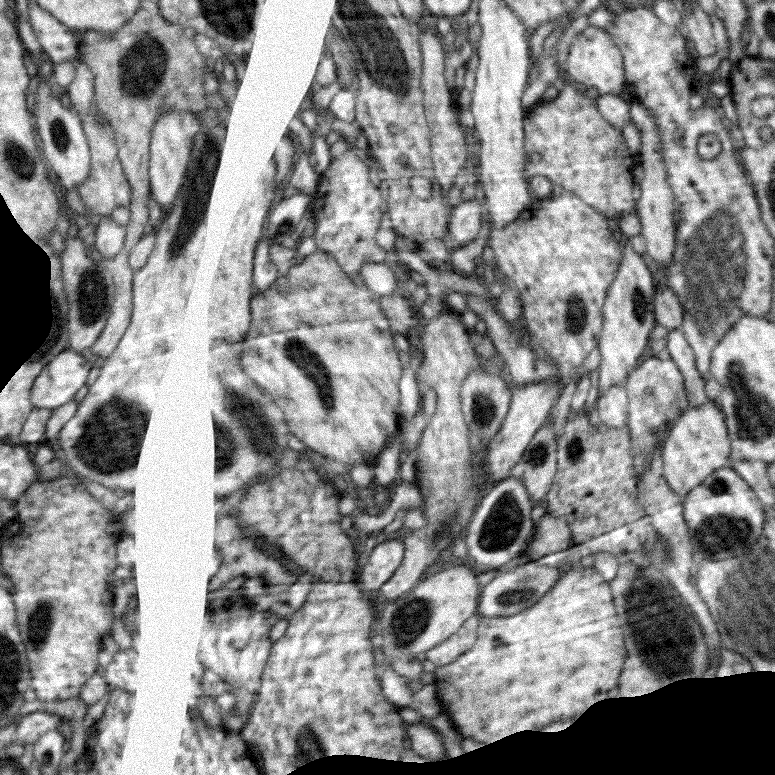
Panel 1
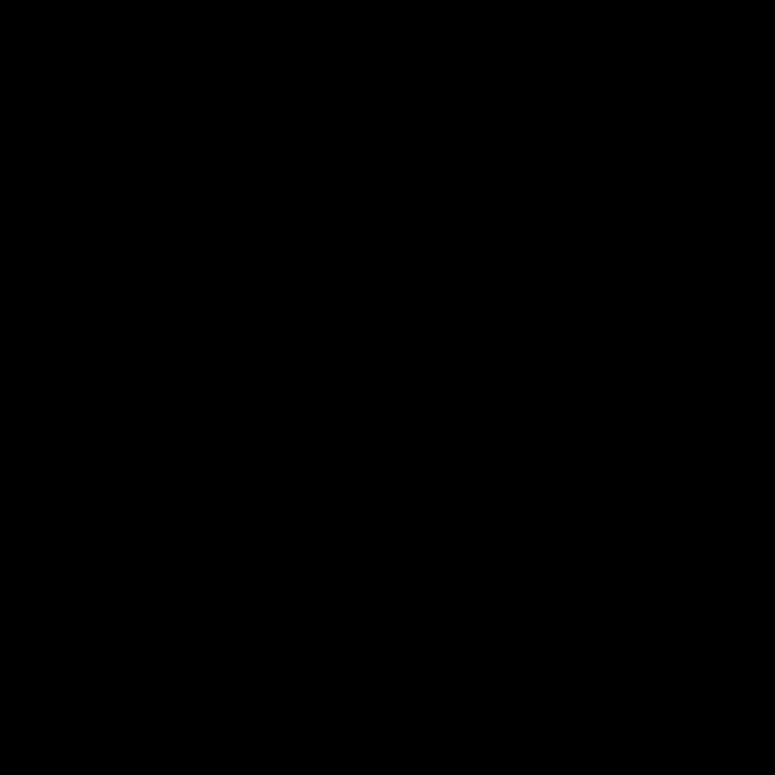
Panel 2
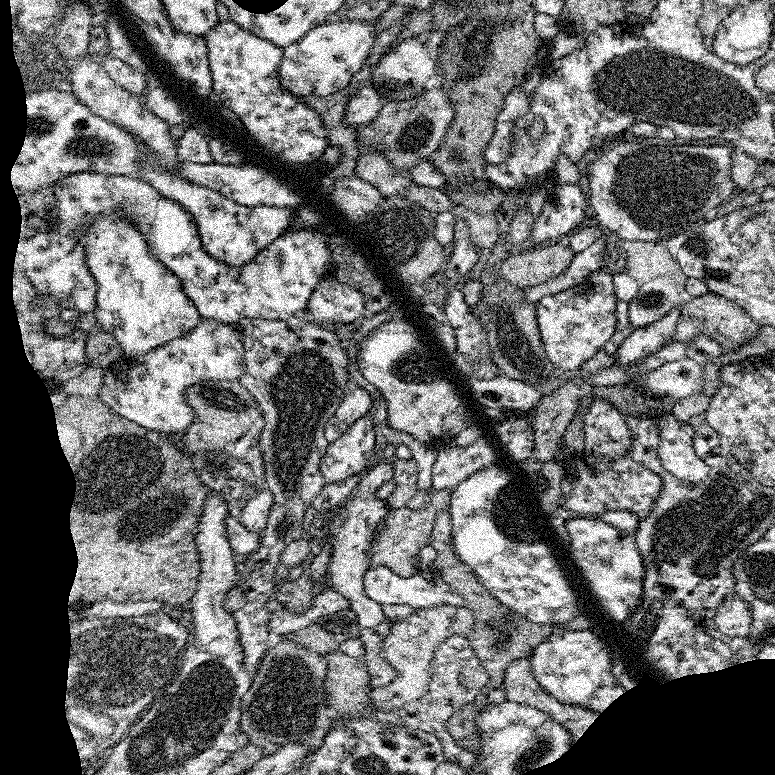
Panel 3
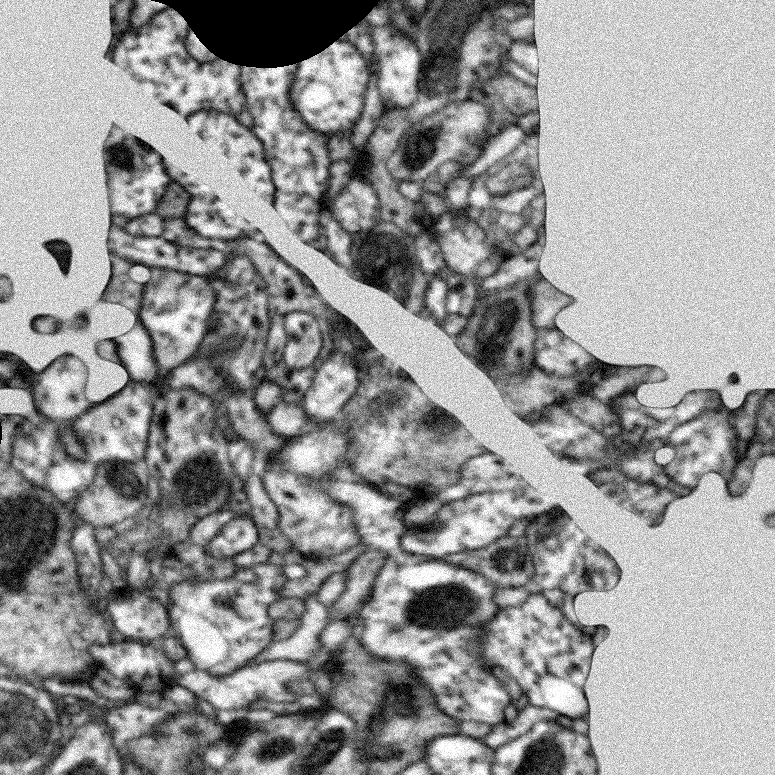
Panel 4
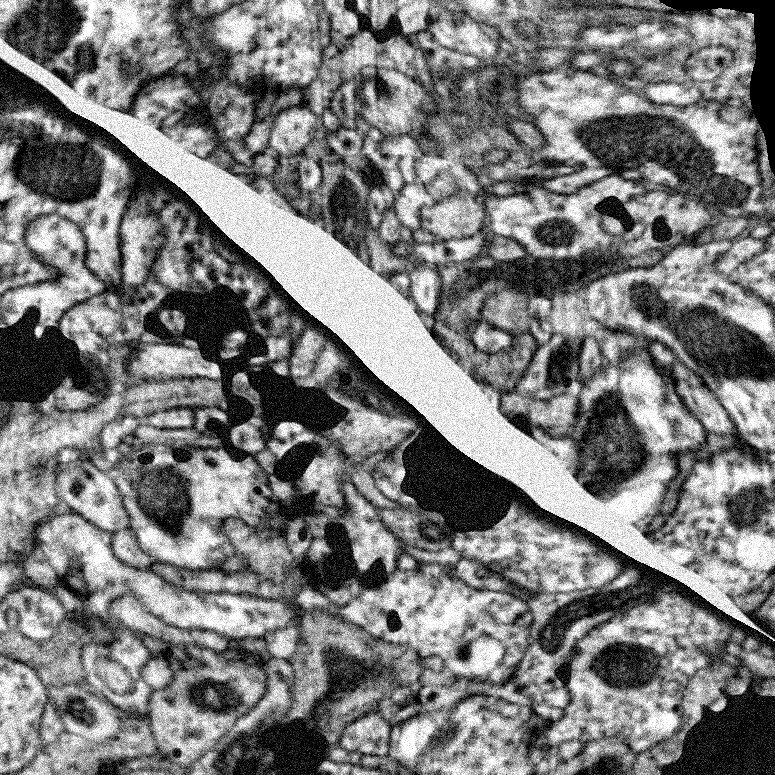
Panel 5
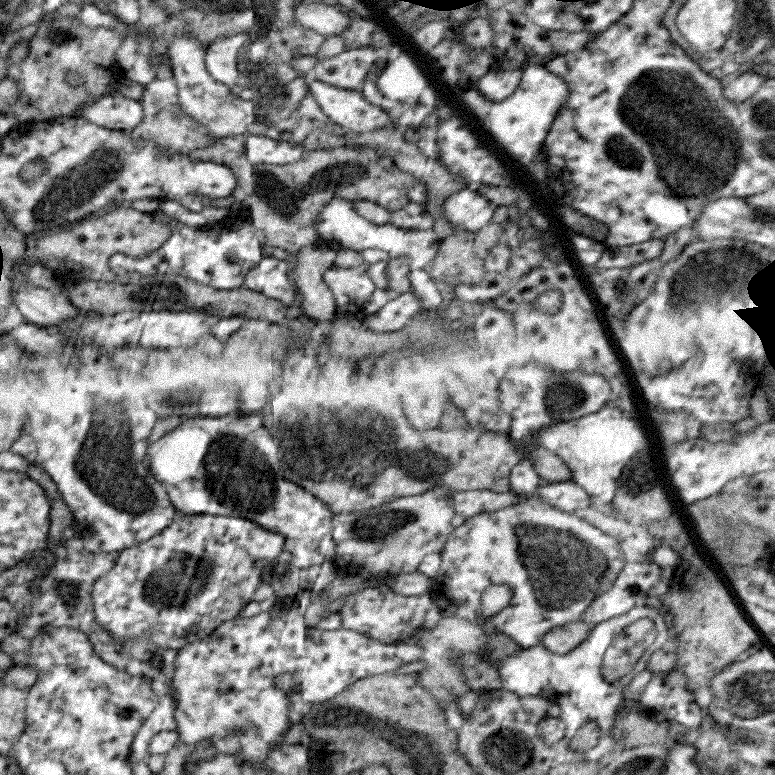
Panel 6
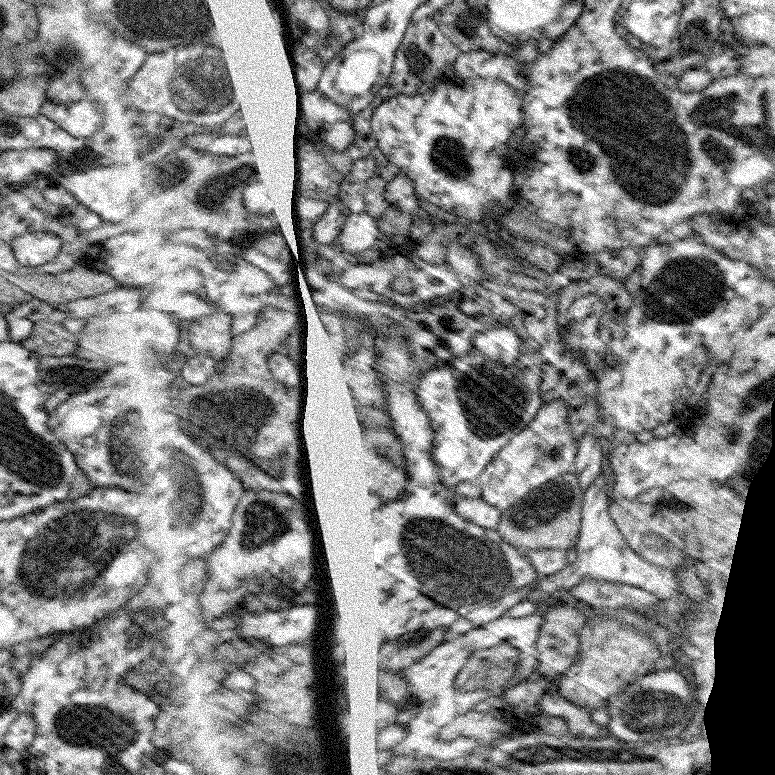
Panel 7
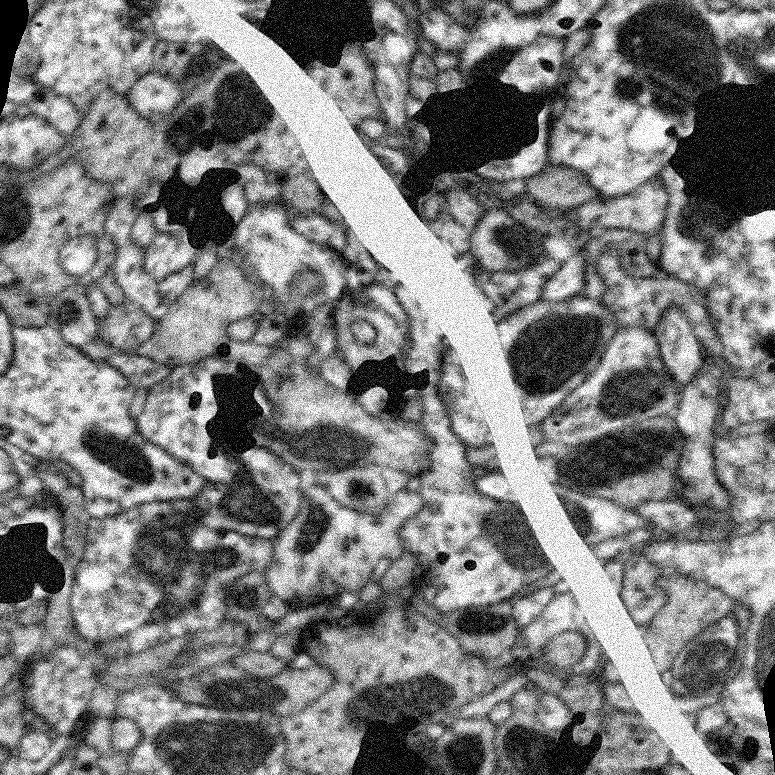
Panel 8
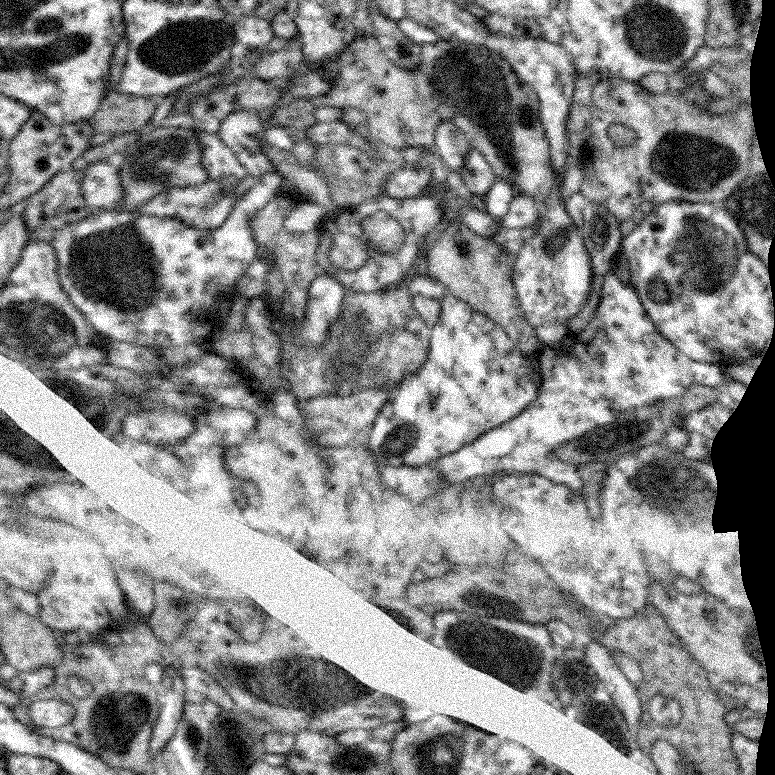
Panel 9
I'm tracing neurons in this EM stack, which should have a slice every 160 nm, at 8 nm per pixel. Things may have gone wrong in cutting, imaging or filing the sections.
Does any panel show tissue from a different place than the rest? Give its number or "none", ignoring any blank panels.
1

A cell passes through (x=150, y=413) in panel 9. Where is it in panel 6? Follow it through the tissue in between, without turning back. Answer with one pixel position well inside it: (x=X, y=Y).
(x=565, y=496)

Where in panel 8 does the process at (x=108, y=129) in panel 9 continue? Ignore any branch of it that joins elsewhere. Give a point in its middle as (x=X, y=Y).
(x=554, y=187)

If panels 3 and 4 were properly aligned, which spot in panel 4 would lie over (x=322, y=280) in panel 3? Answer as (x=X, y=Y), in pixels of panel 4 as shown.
(x=254, y=365)

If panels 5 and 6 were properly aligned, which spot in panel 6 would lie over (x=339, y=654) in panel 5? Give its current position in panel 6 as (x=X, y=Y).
(x=391, y=702)

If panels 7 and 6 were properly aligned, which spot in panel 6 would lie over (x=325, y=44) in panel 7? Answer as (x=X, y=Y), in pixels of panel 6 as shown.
(x=365, y=46)

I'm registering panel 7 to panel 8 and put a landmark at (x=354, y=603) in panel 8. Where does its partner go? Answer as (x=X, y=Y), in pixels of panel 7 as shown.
(x=269, y=625)

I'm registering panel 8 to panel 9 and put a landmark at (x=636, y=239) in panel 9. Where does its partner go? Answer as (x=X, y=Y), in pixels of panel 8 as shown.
(x=13, y=301)

